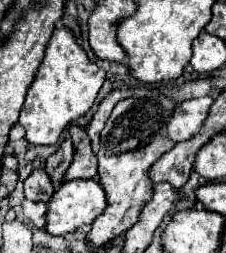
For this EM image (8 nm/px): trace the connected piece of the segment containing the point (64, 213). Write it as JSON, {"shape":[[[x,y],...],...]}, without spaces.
{"shape":[[[97,180],[61,182],[47,202],[45,230],[47,234],[67,234],[79,226],[87,226],[105,210],[105,194]]]}

